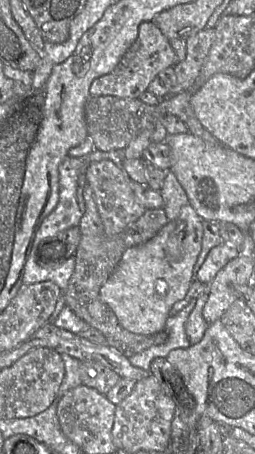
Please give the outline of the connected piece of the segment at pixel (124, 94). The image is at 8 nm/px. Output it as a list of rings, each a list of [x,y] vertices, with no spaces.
[[[153,21],[143,22],[138,28],[137,38],[115,68],[110,73],[93,80],[89,88],[90,96],[110,95],[119,98],[139,99],[158,73],[176,63],[178,63],[177,57],[169,39],[162,34]]]

